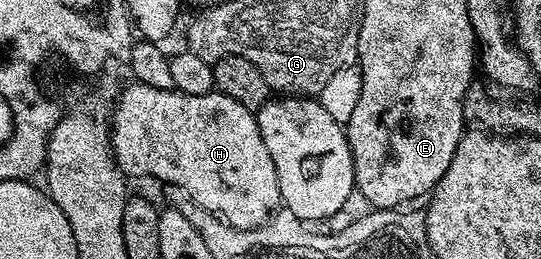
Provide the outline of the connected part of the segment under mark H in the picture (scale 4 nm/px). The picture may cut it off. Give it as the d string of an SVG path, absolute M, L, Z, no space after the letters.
M136 81L131 85L120 93L119 108L116 111L114 108L109 119L111 152L124 176L155 175L159 167L179 167L177 186L238 231L257 229L280 210L277 169L273 157L269 157L269 149L265 149L261 129L255 120L256 112L245 109L241 101L233 101L233 97L225 97L217 90L190 96L176 89L155 89Z

